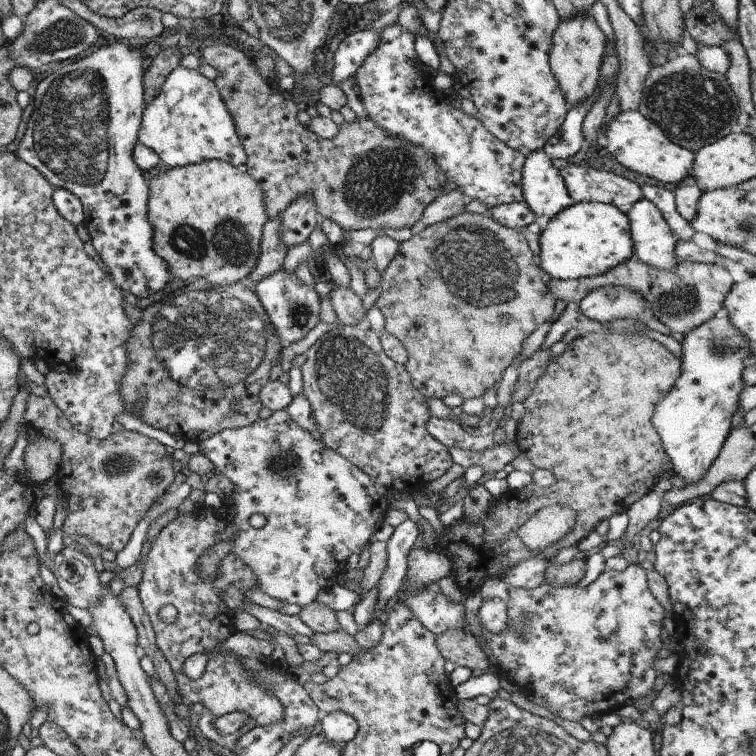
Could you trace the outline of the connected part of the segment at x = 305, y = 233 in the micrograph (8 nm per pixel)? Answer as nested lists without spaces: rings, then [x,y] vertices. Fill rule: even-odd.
[[[310,194],[296,198],[279,216],[282,222],[282,244],[288,248],[306,241],[312,231],[320,224],[321,214]]]

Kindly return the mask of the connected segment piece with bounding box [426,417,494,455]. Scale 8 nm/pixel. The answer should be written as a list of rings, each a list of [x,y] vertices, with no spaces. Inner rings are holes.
[[[430,417],[426,428],[446,448],[460,448],[460,450],[467,450],[472,455],[476,451],[485,451],[494,446],[492,435],[478,436],[470,434],[452,419]]]

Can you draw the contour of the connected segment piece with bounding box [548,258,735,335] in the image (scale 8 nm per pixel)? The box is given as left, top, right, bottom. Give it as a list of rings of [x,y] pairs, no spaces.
[[[629,258],[608,270],[604,276],[591,276],[574,280],[554,280],[550,278],[548,290],[557,298],[560,305],[579,303],[588,292],[602,288],[602,286],[626,286],[638,292],[646,304],[654,310],[654,316],[665,324],[671,331],[686,334],[706,320],[710,320],[716,312],[723,308],[726,294],[730,292],[734,279],[730,272],[722,265],[693,263],[680,261],[676,270],[656,270],[638,258]]]

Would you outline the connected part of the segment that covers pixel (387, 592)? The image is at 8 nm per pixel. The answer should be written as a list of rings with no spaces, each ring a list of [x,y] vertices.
[[[407,519],[395,527],[394,533],[387,541],[387,566],[377,584],[378,604],[374,620],[385,610],[388,601],[401,592],[408,568],[408,552],[419,539],[418,526]]]

